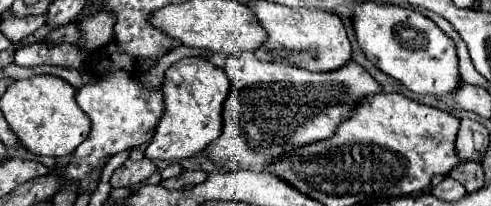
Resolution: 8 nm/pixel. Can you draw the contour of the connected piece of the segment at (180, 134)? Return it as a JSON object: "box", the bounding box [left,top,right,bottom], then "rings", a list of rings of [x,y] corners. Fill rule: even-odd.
{"box":[144,56,230,160],"rings":[[[188,56],[174,62],[162,84],[164,112],[156,126],[144,156],[150,160],[184,160],[202,152],[212,140],[220,136],[222,130],[222,106],[230,94],[230,82],[224,68],[212,64],[204,56]]]}

